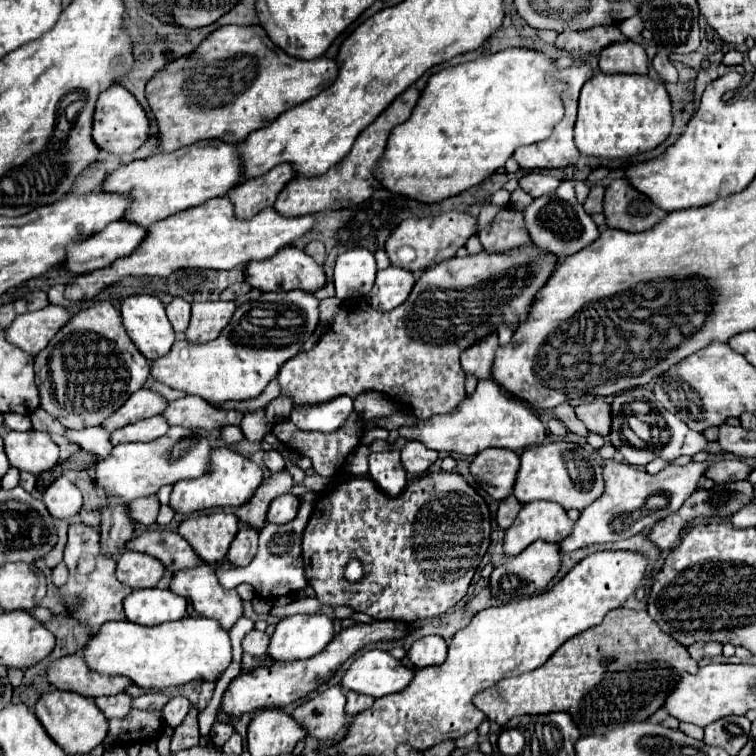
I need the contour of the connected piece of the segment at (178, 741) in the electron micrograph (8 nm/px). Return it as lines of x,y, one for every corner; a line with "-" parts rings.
191,707
187,717
183,719
183,723
179,727
175,727
175,733
171,737
171,751
181,751
181,749
189,749
199,745
199,725
197,725
197,715
199,709

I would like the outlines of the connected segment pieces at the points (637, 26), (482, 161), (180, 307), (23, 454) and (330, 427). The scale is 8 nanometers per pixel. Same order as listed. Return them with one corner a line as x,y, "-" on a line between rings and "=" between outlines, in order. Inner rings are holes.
635,15
621,21
617,27
627,38
633,39
641,34
644,24
641,18
=
527,47
503,49
433,73
411,117
397,125
389,135
383,161
377,169
377,177
381,179
383,187
417,201
437,203
479,185
499,167
503,167
517,147
547,139
553,127
563,119
565,109
561,93
565,91
565,83
557,81
555,73
557,65
549,53
=
175,297
165,309
167,309
167,317
169,317
175,333
183,333
189,327
191,305
183,297
=
35,429
25,433
9,431
5,437
5,453
11,467
29,471
33,475
53,469
59,459
59,447
53,443
53,439
=
339,397
323,405
315,407
297,407
291,411
291,421
305,431
317,431
317,433
333,433
337,431
347,417
353,413
353,399

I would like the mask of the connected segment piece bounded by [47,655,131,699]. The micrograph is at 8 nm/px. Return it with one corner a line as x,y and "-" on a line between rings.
67,655
63,659
57,659
49,665
47,679
53,687
79,693
83,697
101,697
101,695
117,695
127,691
131,685
131,679
117,675
107,677
99,675
97,671
91,671
87,667
87,661
79,655

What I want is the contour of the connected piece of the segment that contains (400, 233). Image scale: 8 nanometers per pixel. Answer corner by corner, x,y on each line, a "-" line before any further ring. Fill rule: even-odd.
449,211
449,213
441,213
441,215
435,215
435,217
425,217
425,219
405,219
399,223
399,227
391,233
391,237
387,239
385,243
385,251
391,259
391,265
395,267
403,267
411,273
417,273
417,271
425,271
427,267
435,265
439,259
449,259
457,253
457,249
465,247
467,239
477,233
477,221
475,217
467,215
467,213
459,213
459,211
-
401,245
409,245
415,249
417,257
411,261
411,263
403,263
399,257
397,257
397,249

